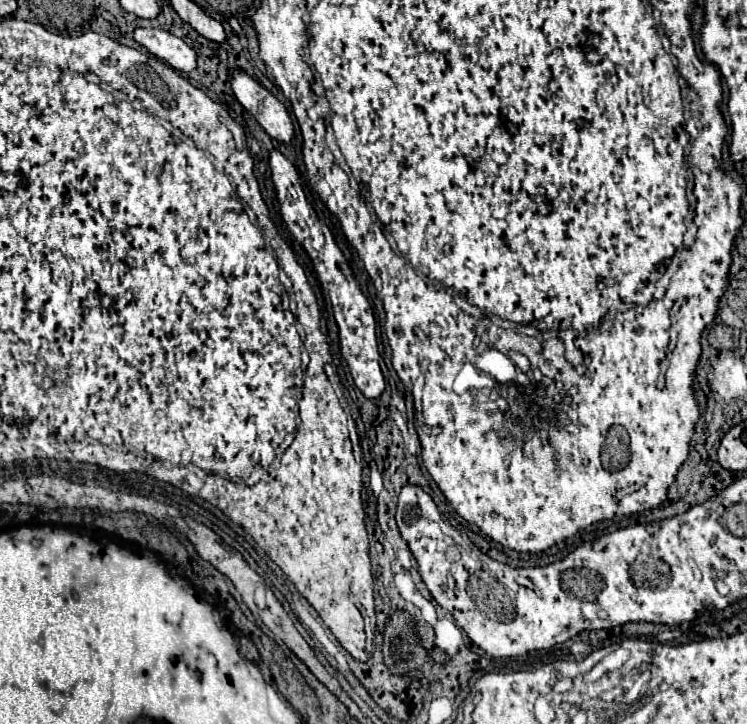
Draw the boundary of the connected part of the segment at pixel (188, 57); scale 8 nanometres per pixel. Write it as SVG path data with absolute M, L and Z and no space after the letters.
M136 28L132 38L152 52L156 58L162 58L174 70L192 72L196 68L196 52L174 34L158 28Z

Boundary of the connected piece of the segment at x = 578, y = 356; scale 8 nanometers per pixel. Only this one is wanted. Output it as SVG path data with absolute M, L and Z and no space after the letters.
M572 337L565 338L565 358L573 365L578 366L583 362L582 352L574 345L574 340Z

